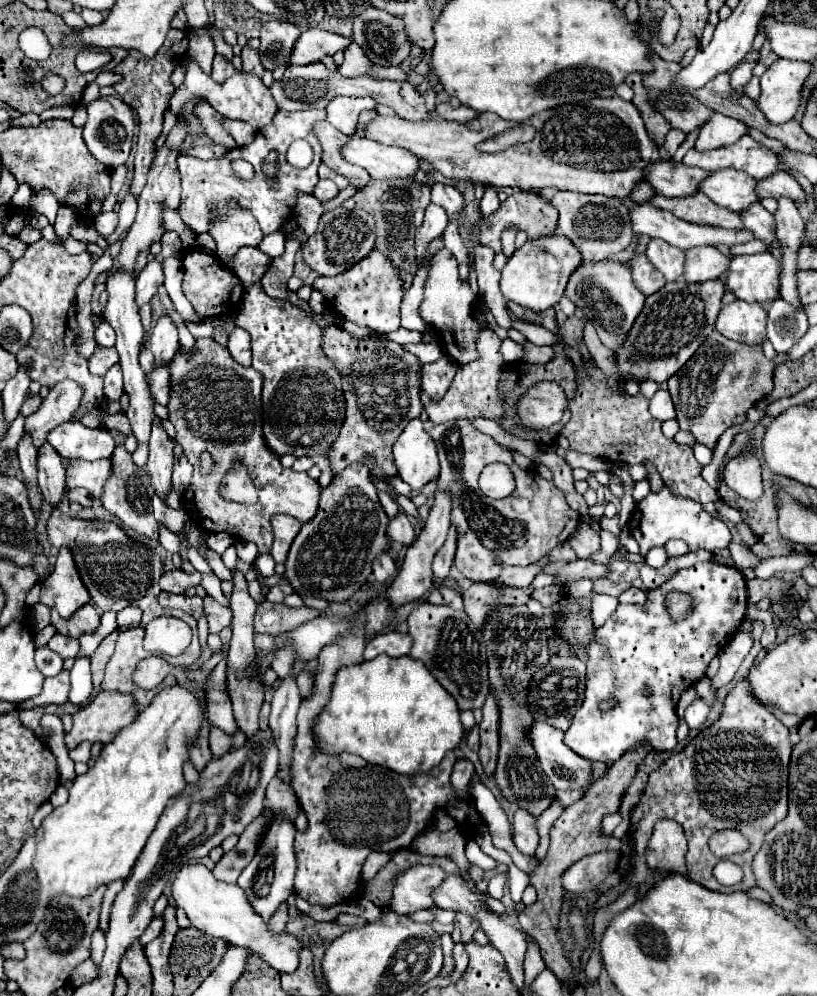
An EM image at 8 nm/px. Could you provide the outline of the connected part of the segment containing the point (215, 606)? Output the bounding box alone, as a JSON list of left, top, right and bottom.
[205,596,233,634]

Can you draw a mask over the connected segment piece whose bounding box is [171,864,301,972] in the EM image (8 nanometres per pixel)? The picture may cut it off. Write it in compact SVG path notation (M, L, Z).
M183 864L171 882L171 896L177 908L185 910L191 926L201 930L203 934L251 948L277 972L293 972L299 966L297 952L301 950L301 942L287 932L271 934L261 916L251 908L245 892L237 884L217 880L205 864Z

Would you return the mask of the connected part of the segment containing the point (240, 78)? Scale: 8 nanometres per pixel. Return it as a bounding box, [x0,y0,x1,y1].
[169,60,279,130]

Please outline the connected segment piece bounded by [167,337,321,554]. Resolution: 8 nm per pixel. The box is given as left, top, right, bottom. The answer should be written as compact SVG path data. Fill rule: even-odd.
M212 337L197 338L195 352L179 350L171 364L171 396L167 402L169 420L175 426L175 444L183 446L183 452L191 464L197 464L203 452L209 452L217 462L213 476L201 476L193 472L191 490L183 494L183 508L191 520L207 532L227 532L235 538L257 544L259 554L267 554L273 544L273 514L291 514L301 522L315 516L319 504L319 484L309 478L307 472L295 472L283 468L279 456L271 452L263 436L263 404L261 388L263 376L251 366L241 366L233 360L227 348L221 348ZM235 466L245 466L255 482L259 500L257 504L229 502L219 496L219 482Z

